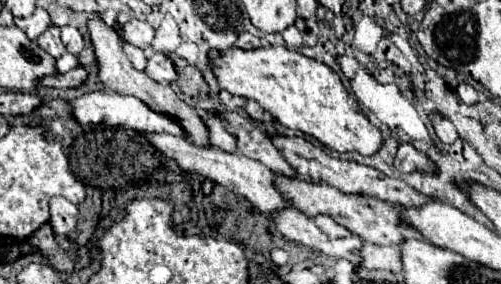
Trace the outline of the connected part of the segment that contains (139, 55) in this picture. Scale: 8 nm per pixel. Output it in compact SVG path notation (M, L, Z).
M123 40L123 50L125 50L127 58L131 60L131 64L133 64L137 70L145 70L147 58L145 58L145 54L143 54L141 48L135 48L135 46L131 46L131 44L127 44L127 42Z

